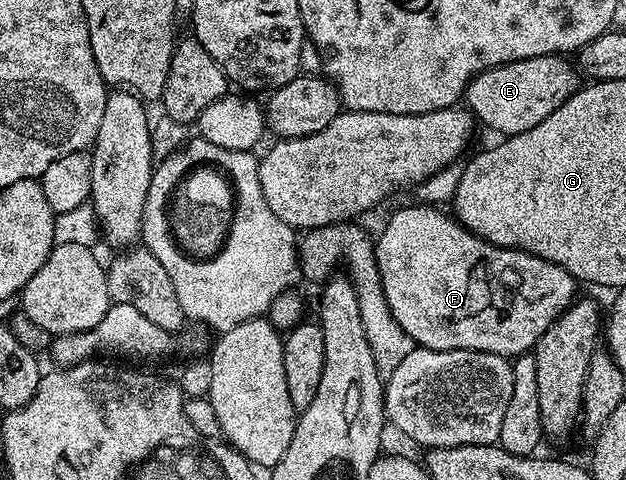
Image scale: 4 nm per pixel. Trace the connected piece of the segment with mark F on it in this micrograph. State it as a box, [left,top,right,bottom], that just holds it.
[375,205,579,357]

